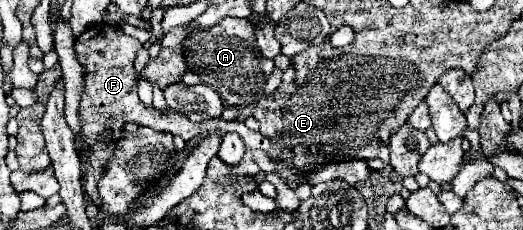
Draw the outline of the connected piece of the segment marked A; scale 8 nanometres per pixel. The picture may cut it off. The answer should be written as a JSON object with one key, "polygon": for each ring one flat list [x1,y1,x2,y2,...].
{"polygon":[[226,16,218,20,210,30,188,26,188,36,184,38,184,60,188,68,202,78,222,100,230,106,254,108,264,96,266,80,274,70,274,62,260,58,260,50,254,36,254,24,248,18]]}

